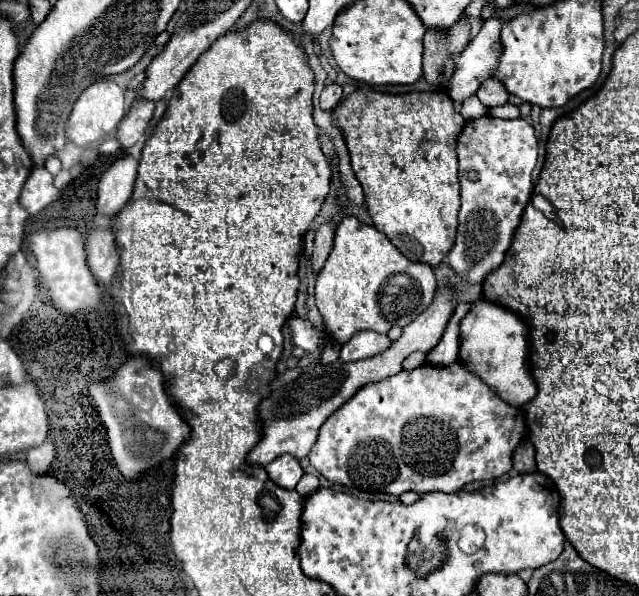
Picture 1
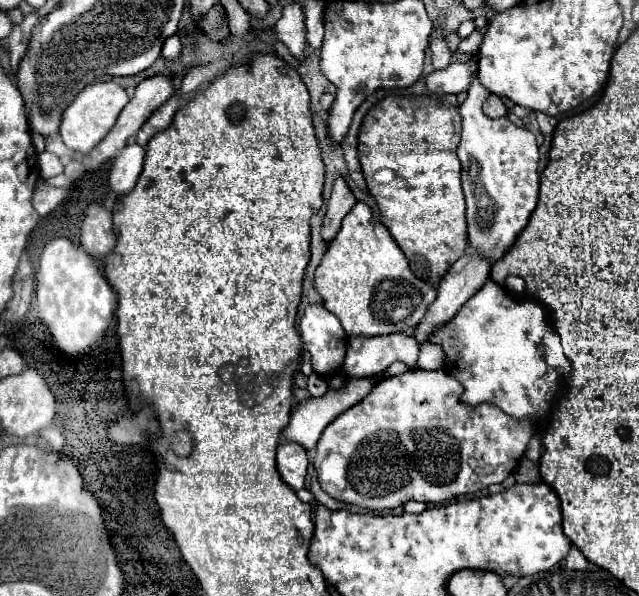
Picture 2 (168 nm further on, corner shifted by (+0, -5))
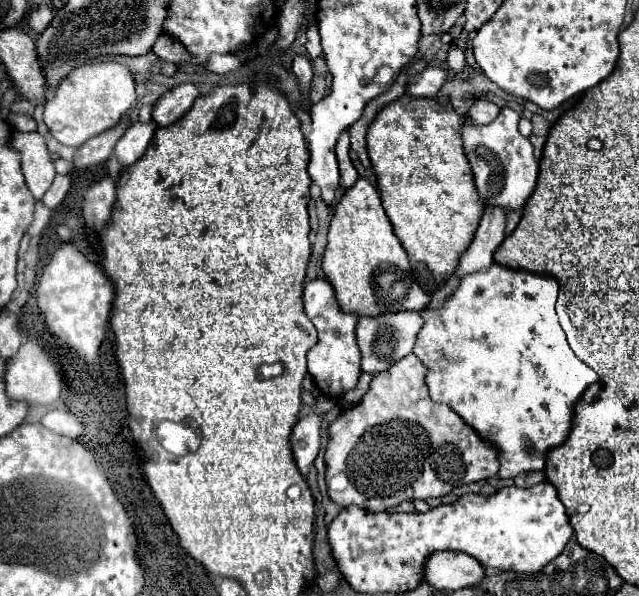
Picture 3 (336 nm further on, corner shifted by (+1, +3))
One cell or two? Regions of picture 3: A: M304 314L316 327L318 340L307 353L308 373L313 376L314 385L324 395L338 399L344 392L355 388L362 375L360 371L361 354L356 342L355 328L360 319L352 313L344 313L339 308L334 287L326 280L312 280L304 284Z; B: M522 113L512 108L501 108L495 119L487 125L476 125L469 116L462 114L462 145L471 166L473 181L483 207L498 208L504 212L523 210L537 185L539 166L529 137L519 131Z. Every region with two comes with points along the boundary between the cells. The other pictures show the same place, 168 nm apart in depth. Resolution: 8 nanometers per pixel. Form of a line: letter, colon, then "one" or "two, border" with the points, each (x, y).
A: one
B: one

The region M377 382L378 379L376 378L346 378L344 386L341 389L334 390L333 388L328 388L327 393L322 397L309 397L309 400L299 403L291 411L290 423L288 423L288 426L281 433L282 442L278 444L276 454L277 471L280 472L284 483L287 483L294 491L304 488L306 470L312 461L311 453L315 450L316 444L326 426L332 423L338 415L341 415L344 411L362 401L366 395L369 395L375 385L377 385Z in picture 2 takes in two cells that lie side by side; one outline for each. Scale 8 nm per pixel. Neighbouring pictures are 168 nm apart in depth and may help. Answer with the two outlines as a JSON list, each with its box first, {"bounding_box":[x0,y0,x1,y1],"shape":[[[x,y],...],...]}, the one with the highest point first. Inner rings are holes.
[{"bounding_box":[281,378,378,454],"shape":[[[346,378],[344,386],[341,389],[334,390],[333,388],[328,388],[327,393],[322,397],[309,397],[309,400],[299,403],[291,411],[290,423],[282,431],[281,440],[300,443],[301,447],[304,447],[311,454],[315,450],[316,444],[322,436],[324,429],[326,429],[326,426],[332,423],[338,415],[341,415],[344,411],[347,411],[347,409],[362,401],[366,395],[369,395],[375,385],[377,385],[377,382],[378,379],[376,378]]]},{"bounding_box":[277,441,312,491],"shape":[[[282,441],[278,444],[277,454],[277,471],[284,483],[292,487],[294,491],[303,489],[306,480],[306,473],[312,455],[300,443],[293,441]]]}]

